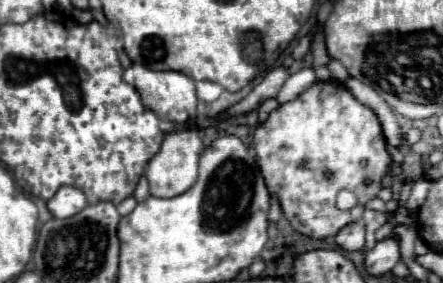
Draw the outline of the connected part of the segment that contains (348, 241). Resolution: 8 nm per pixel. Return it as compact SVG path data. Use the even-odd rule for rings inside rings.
M362 221L350 223L344 229L340 229L338 235L336 235L336 243L344 251L364 249L364 225L362 225Z

